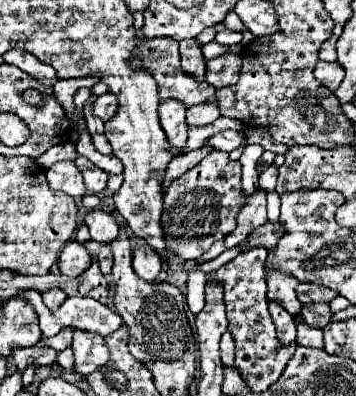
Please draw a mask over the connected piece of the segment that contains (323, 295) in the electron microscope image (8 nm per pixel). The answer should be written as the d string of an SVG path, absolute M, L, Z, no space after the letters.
M298 284L298 300L302 304L310 304L310 302L330 302L338 298L338 294L334 294L334 290L326 288L326 286L316 286L316 284Z

